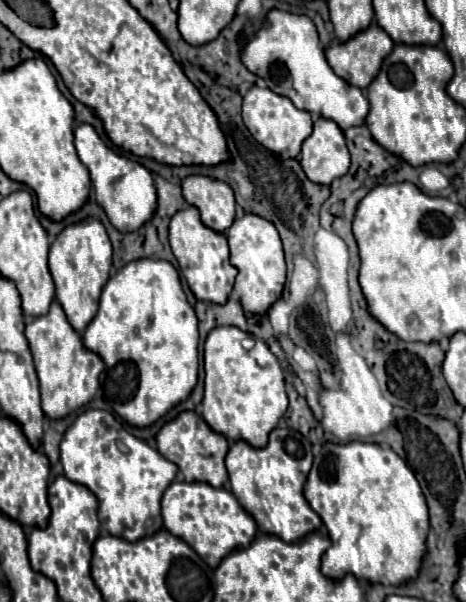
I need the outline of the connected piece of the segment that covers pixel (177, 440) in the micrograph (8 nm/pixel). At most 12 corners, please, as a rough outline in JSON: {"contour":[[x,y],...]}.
{"contour":[[184,410],[156,434],[184,482],[228,480],[228,440]]}

